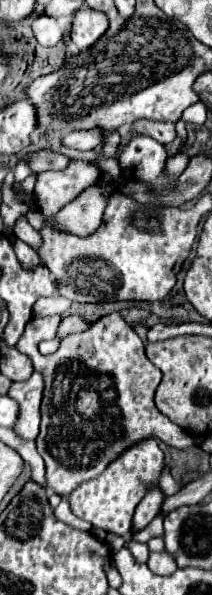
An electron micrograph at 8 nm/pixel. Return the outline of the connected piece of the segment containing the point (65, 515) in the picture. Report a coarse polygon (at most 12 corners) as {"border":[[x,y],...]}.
{"border":[[64,500],[54,508],[60,522],[72,528],[92,527],[76,518]]}

